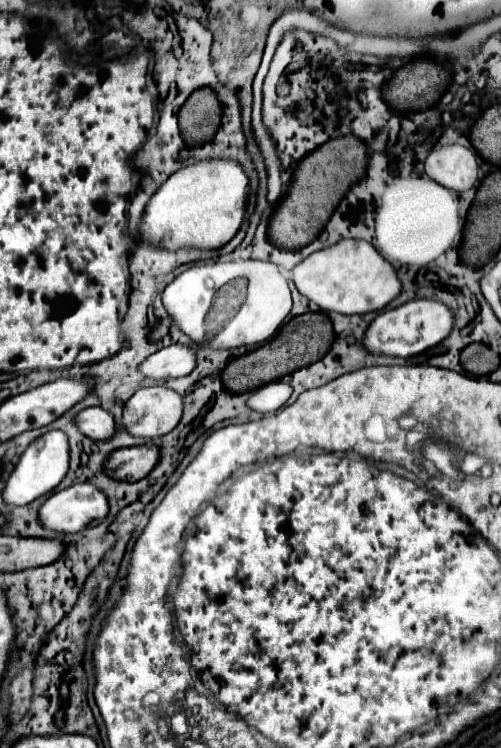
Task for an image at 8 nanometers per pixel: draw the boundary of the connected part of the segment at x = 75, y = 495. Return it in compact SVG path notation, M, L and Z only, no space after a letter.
M75 484L69 486L67 490L55 492L45 500L45 504L39 508L39 524L53 532L73 534L73 532L81 532L87 526L101 524L107 512L109 512L109 504L101 490L97 490L93 484Z

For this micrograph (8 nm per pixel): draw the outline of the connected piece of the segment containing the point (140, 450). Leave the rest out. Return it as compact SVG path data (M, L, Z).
M135 446L135 448L119 448L109 454L105 462L105 472L115 480L141 480L145 478L153 466L159 462L157 446Z

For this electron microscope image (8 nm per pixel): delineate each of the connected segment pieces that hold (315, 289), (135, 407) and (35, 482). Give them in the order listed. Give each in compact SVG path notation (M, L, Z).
M341 240L319 252L313 252L293 270L297 290L315 302L323 312L365 314L383 310L401 292L401 282L393 266L365 240Z
M151 386L139 388L123 410L123 426L131 436L159 438L171 432L183 414L183 400L177 392Z
M51 430L33 440L21 454L15 472L9 476L3 488L3 502L9 506L25 506L35 498L51 492L69 470L69 442L61 430Z

